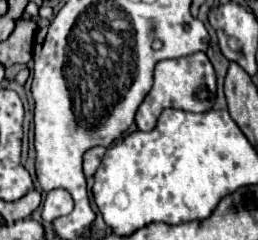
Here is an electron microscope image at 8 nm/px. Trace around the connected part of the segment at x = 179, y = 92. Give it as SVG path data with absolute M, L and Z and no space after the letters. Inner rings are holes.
M192 53L180 59L160 61L154 69L154 87L146 95L144 103L140 105L136 113L136 125L142 131L154 129L162 109L168 109L168 107L182 109L182 111L194 111L194 113L210 111L214 105L214 97L216 97L216 75L214 75L214 67L208 61L206 53Z

